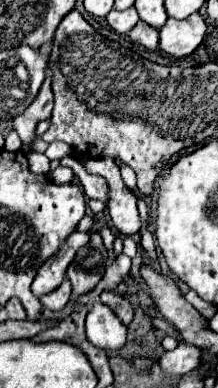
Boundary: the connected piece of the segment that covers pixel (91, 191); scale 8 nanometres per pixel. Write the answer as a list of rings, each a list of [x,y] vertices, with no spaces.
[[[64,157],[64,159],[60,159],[60,165],[70,167],[74,171],[74,175],[80,179],[80,185],[82,185],[86,197],[100,199],[104,205],[108,205],[108,193],[110,191],[108,191],[108,181],[104,177],[86,173],[86,169],[82,167],[82,163],[76,157]]]

